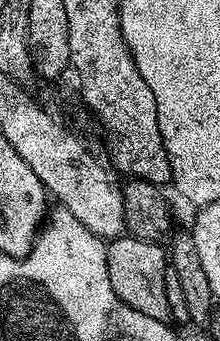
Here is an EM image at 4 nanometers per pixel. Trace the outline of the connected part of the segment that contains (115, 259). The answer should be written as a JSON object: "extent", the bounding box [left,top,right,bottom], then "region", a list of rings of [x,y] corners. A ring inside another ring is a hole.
{"extent":[106,235,171,322],"region":[[[129,235],[113,238],[106,246],[106,262],[112,291],[116,291],[120,300],[128,307],[140,311],[140,315],[148,315],[148,319],[165,322],[171,320],[164,287],[168,272],[168,253],[159,242],[145,241]]]}

